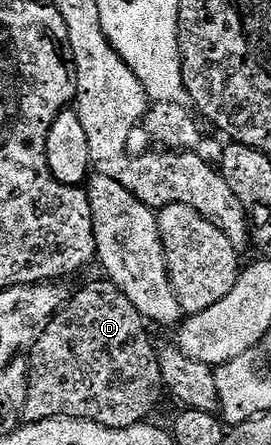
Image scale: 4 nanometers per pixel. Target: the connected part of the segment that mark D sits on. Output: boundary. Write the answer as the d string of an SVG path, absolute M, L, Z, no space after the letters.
M109 280L92 282L73 293L51 319L43 325L30 350L26 404L22 415L26 422L54 416L72 416L92 420L110 428L126 428L145 421L157 409L152 386L163 387L157 347L152 347L146 319Z

